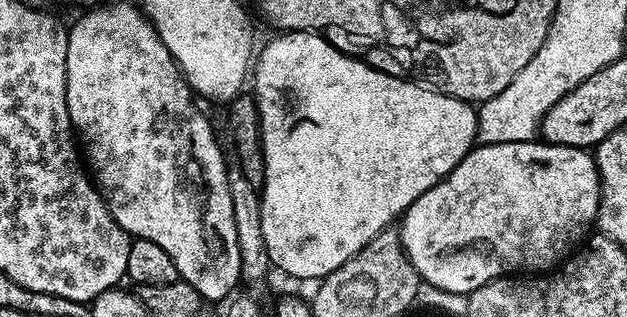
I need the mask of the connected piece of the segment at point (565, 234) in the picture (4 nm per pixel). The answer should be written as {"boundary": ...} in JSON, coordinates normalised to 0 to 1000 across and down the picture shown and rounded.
{"boundary":[[[868,445],[797,451],[796,457],[770,451],[756,461],[754,473],[745,483],[745,495],[738,495],[738,508],[732,508],[732,521],[726,521],[726,533],[719,533],[719,546],[713,546],[713,558],[707,558],[707,571],[700,571],[687,596],[681,596],[681,609],[675,609],[675,621],[663,628],[646,662],[643,694],[636,710],[640,779],[646,792],[646,814],[656,823],[656,836],[665,855],[665,871],[671,877],[673,893],[686,893],[713,924],[748,934],[758,912],[777,899],[785,880],[812,874],[820,861],[874,861],[900,830],[915,782],[941,738],[939,713],[943,719],[947,713],[957,631],[959,562],[952,543],[952,505],[931,464],[906,464]]]}

